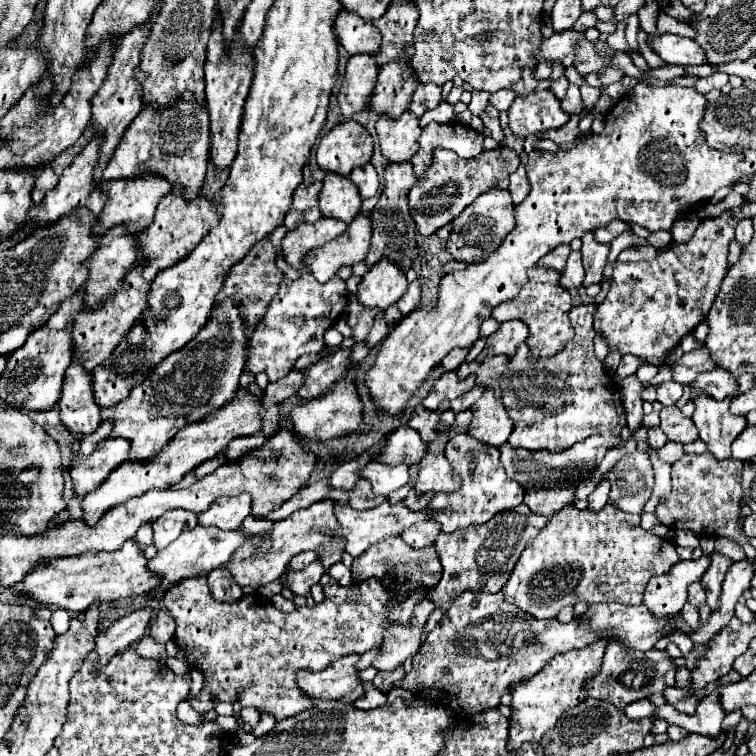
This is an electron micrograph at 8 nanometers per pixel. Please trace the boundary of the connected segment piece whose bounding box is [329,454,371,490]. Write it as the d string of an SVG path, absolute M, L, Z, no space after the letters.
M359 456L359 458L353 458L349 462L343 462L337 466L337 470L331 474L329 478L329 486L331 488L341 488L341 490L353 490L355 482L359 480L357 476L357 468L361 468L363 464L369 464L371 462L371 456Z

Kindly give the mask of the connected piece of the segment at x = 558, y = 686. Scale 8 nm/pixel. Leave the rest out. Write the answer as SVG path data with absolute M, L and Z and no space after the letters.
M597 640L581 650L569 650L563 654L557 654L535 676L525 678L511 686L513 712L509 718L509 740L507 740L509 752L517 750L523 742L541 742L545 732L551 730L567 710L575 708L579 702L585 700L583 684L585 680L595 676L595 672L599 672L599 664L603 662L605 648L607 648L607 642Z

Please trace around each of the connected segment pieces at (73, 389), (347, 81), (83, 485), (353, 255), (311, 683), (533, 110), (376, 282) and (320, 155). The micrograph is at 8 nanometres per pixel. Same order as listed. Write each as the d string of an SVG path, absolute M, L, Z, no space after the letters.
M79 360L71 362L65 372L63 390L57 406L61 422L75 436L75 440L81 440L83 436L95 432L101 424L99 406L95 404L91 392L91 376L83 372L83 364L79 364Z
M351 56L347 62L347 72L343 78L343 86L337 94L341 114L351 118L355 112L365 110L371 92L377 80L377 66L373 56Z
M105 438L97 444L91 456L75 454L71 462L71 478L73 490L77 496L85 496L87 492L95 490L111 470L119 468L127 460L127 440L123 438Z
M359 214L347 230L337 236L333 242L313 248L303 264L311 270L311 274L323 284L331 280L341 266L353 266L365 260L371 242L371 220Z
M343 656L331 662L325 670L311 672L299 670L297 672L297 686L309 698L321 700L343 700L353 704L357 698L363 698L363 686L355 672L357 656Z
M547 90L533 92L529 96L517 96L507 114L511 132L521 138L535 132L559 128L569 120L569 114L561 110L555 96L551 96Z
M381 260L371 268L357 290L357 300L363 308L377 308L385 312L391 304L395 304L407 290L405 274L391 264L391 260Z
M343 122L337 124L331 132L327 132L317 146L317 164L321 170L325 172L335 172L341 176L349 176L349 172L359 166L359 164L367 164L373 156L373 140L367 132L365 126L357 124L357 122Z

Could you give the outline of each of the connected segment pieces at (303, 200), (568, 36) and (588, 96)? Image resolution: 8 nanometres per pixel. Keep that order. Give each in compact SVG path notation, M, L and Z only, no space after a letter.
M313 182L313 184L299 184L297 186L297 190L295 190L295 194L293 194L293 208L295 210L299 210L299 212L303 212L303 210L307 210L307 208L311 208L311 206L317 206L317 194L319 194L319 190L321 190L321 182Z
M567 30L567 32L555 32L551 38L543 38L539 52L537 52L537 62L561 62L565 68L573 64L573 44L575 40L583 40L583 34L575 32L575 30Z
M581 86L581 96L583 96L583 102L585 102L585 106L595 106L597 104L597 100L599 100L599 90L597 88L593 88L593 86Z

